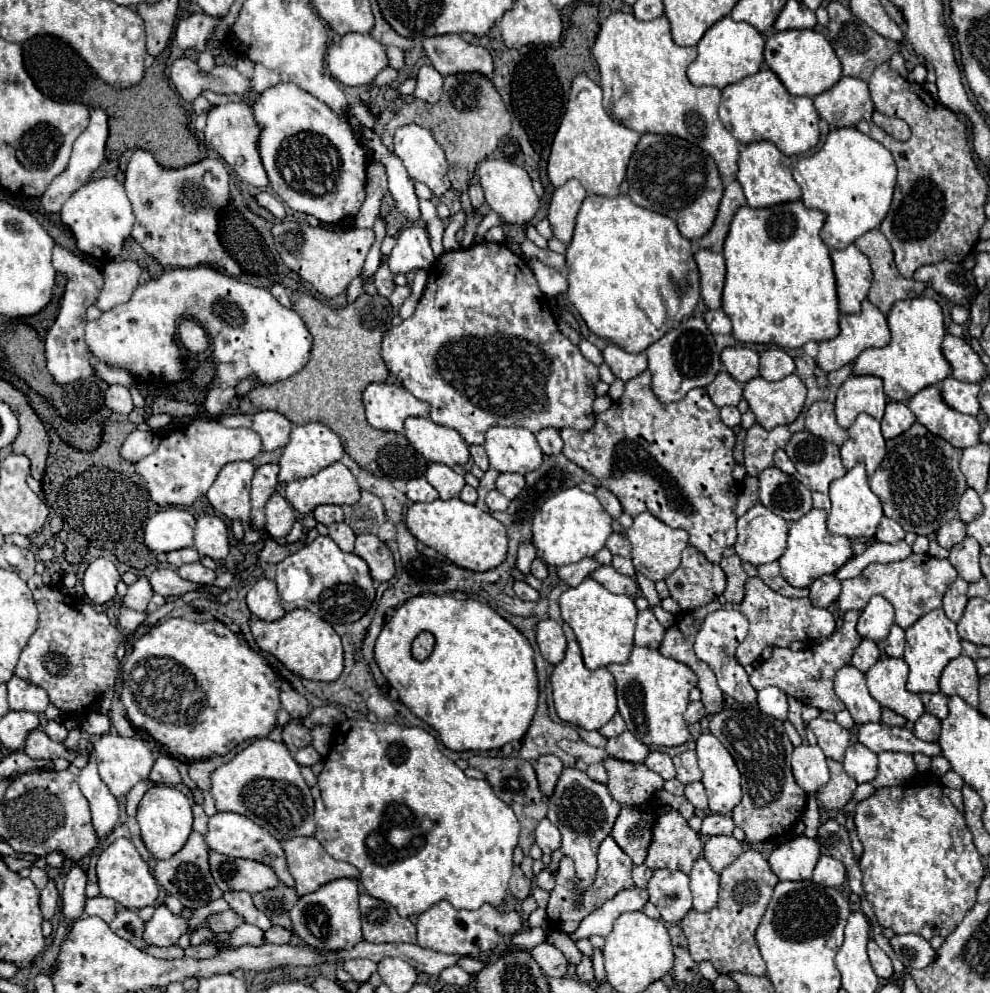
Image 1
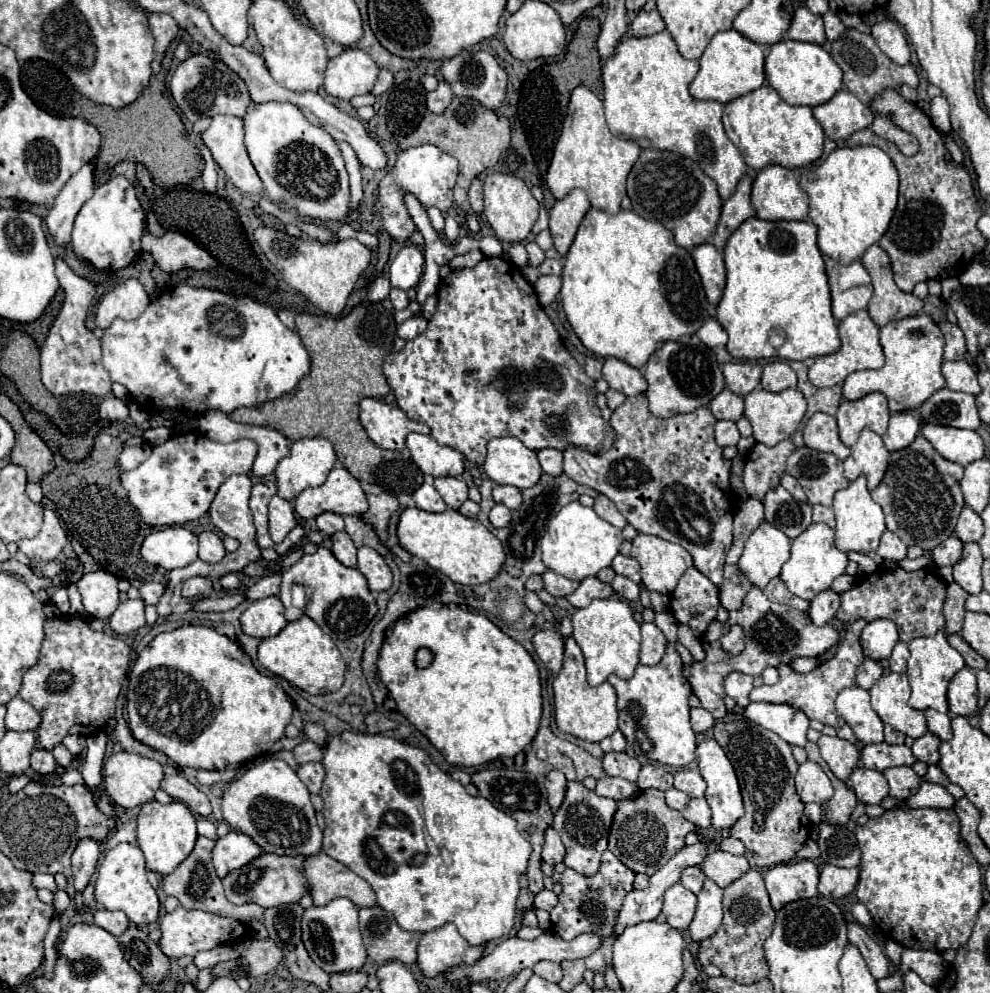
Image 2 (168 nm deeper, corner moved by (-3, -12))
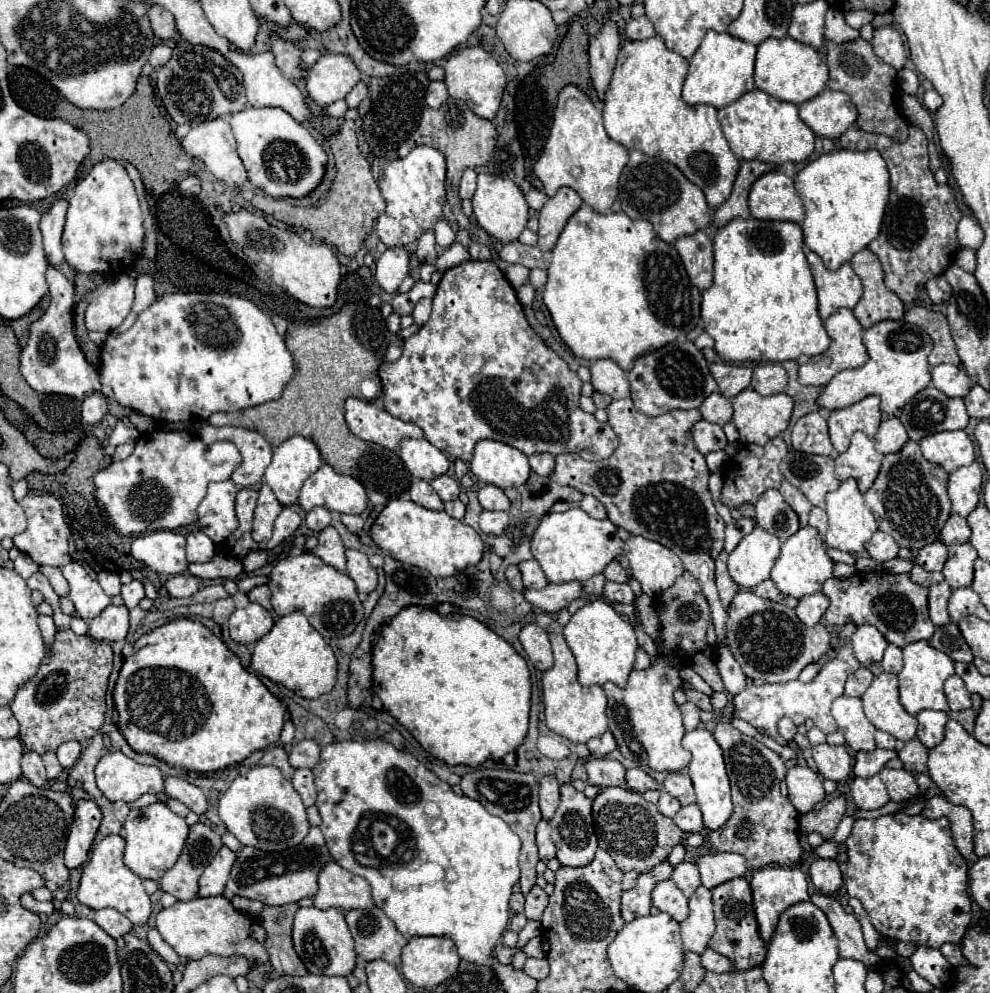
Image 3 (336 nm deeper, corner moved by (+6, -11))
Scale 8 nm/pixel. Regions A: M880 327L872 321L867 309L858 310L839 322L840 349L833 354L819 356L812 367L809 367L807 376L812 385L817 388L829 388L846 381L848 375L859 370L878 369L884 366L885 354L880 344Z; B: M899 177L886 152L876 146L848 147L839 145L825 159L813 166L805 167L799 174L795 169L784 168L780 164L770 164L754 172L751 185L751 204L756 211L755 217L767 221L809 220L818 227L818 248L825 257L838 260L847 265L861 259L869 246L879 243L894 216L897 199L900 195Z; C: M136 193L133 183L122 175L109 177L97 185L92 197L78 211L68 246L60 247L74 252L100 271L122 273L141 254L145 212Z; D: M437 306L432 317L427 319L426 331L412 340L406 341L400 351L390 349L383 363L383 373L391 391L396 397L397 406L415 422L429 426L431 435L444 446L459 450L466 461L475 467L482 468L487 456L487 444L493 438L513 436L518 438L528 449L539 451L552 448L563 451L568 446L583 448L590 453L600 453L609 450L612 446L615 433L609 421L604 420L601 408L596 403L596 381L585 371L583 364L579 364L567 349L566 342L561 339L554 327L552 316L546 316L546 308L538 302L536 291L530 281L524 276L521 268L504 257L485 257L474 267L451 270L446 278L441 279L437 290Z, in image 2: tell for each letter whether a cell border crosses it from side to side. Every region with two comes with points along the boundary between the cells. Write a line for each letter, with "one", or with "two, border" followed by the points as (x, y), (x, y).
A: one
B: two, border (799, 174), (797, 176), (798, 183), (808, 196), (809, 219)
C: one
D: one

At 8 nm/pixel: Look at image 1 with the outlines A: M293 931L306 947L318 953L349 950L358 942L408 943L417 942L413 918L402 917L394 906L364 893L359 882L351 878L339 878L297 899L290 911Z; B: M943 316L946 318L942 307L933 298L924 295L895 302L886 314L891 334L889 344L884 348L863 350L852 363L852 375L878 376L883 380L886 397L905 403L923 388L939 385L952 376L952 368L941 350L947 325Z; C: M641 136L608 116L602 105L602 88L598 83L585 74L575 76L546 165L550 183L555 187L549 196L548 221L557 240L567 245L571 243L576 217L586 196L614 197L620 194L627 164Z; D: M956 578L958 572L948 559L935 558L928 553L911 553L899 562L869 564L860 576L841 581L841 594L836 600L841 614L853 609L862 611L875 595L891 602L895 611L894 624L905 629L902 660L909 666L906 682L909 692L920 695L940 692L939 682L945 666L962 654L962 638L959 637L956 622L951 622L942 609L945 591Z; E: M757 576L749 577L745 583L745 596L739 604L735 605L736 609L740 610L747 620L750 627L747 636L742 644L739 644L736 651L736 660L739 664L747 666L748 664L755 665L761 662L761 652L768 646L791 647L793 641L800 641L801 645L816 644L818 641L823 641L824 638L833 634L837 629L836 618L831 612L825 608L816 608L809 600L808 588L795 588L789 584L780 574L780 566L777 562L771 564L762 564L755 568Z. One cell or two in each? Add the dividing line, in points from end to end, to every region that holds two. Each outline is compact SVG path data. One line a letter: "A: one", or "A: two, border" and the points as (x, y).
A: two, border (361, 890), (357, 896), (357, 904), (363, 938)
B: one
C: two, border (555, 187), (568, 179), (576, 178), (588, 194)
D: two, border (941, 608), (932, 609), (921, 615), (905, 629)
E: two, border (757, 577), (760, 577), (771, 588), (782, 595), (794, 598), (807, 597)

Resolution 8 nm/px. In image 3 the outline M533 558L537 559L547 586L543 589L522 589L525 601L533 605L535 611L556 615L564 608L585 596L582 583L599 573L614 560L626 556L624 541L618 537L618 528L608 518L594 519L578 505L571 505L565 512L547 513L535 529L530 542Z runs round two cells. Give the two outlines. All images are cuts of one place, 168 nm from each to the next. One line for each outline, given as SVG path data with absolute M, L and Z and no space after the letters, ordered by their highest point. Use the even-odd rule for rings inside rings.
M578 505L565 512L547 513L535 529L530 542L533 558L537 559L548 583L570 581L583 583L599 573L614 560L626 556L624 541L618 537L618 528L608 518L594 519Z
M570 581L568 583L548 583L543 589L522 589L525 601L533 605L535 611L556 615L564 608L585 596L582 583Z

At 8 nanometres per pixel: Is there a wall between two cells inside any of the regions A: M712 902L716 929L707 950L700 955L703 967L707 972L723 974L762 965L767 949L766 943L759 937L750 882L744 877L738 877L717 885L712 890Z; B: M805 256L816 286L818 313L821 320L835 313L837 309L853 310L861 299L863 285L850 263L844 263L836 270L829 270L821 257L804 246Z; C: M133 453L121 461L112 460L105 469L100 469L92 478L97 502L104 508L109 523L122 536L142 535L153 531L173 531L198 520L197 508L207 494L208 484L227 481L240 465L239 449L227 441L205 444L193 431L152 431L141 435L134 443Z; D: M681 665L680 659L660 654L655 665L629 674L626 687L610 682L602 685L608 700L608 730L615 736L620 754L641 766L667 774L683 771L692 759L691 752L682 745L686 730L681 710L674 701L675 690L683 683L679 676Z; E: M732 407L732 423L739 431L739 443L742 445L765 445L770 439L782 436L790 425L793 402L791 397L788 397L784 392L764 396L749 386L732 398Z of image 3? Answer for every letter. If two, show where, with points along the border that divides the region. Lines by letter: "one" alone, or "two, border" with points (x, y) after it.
A: two, border (708, 948), (713, 948), (727, 956), (734, 969)
B: one
C: one
D: one
E: one

